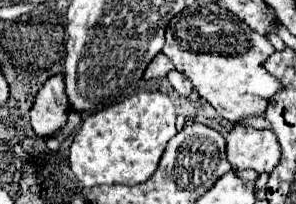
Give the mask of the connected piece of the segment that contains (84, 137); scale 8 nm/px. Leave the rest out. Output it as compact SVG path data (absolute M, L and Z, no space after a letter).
M142 91L136 93L128 99L122 99L104 106L98 113L86 117L74 135L74 141L70 145L70 169L78 177L78 181L84 187L94 187L94 185L138 185L144 183L154 175L158 169L158 161L162 157L162 151L166 143L176 135L176 111L168 95L164 93L150 93Z

